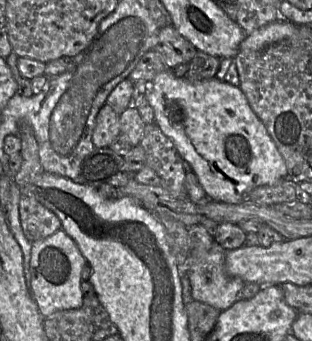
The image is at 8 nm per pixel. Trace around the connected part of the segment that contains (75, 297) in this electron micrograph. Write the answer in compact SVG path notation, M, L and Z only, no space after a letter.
M62 229L46 239L32 243L29 289L44 317L57 311L82 307L84 293L81 289L81 274L86 264L87 260L75 241Z

